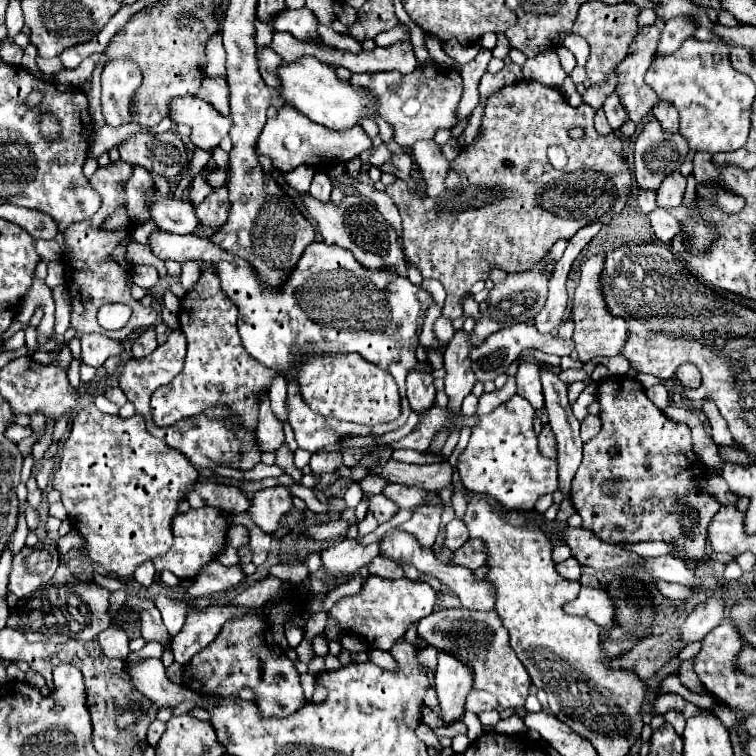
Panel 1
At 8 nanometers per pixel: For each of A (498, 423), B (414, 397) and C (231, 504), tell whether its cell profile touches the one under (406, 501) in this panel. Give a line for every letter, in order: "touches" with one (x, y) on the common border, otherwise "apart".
A: apart
B: apart
C: apart

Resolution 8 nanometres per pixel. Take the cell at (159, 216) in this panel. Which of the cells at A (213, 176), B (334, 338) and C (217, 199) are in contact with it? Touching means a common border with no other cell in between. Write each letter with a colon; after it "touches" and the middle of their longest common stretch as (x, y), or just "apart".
A: apart
B: touches (176, 233)
C: touches (197, 216)

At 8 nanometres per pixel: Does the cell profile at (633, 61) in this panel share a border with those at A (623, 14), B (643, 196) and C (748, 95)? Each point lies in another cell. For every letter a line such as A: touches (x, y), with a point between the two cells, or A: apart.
A: touches (629, 49)
B: apart
C: touches (646, 82)

